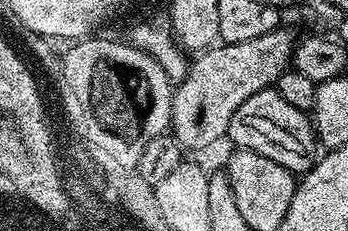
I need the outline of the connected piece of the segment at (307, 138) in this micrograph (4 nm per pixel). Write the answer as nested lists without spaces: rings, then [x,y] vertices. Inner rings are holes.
[[[273,87],[252,94],[252,98],[232,114],[228,140],[231,140],[231,145],[264,154],[264,158],[272,158],[272,162],[280,162],[280,166],[295,174],[309,172],[316,163],[316,133],[311,117],[284,102]]]

